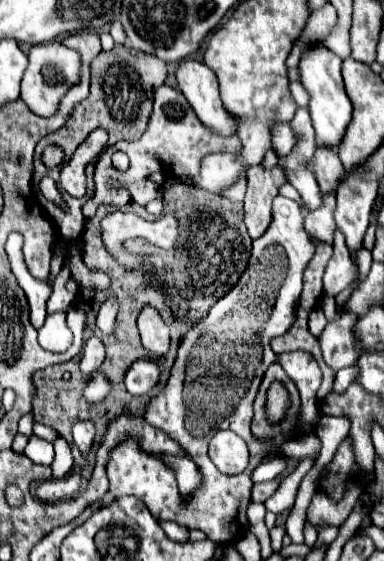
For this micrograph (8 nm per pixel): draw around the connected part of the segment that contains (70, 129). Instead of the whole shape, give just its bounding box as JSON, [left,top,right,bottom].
[35,45,167,167]

